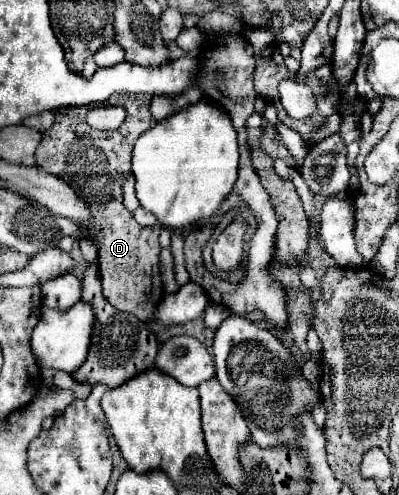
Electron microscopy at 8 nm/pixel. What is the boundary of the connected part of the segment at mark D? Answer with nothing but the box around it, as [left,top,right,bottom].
[36,96,162,322]

